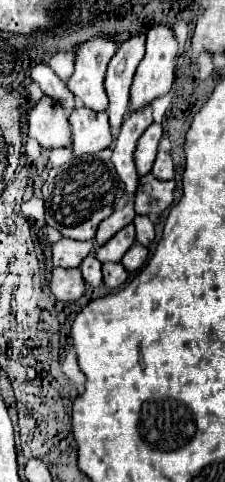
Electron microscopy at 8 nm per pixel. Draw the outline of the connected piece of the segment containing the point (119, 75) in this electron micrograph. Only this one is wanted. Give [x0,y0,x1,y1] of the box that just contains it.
[104,33,144,127]

